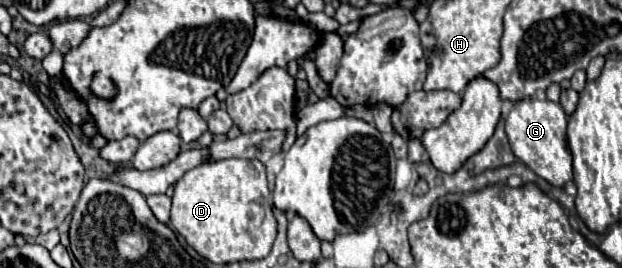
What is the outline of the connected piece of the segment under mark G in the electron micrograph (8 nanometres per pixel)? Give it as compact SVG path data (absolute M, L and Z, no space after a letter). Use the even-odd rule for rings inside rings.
M525 98L515 102L513 110L505 120L505 132L509 136L513 154L537 176L559 188L573 180L573 156L567 146L567 114L559 104L537 98Z

